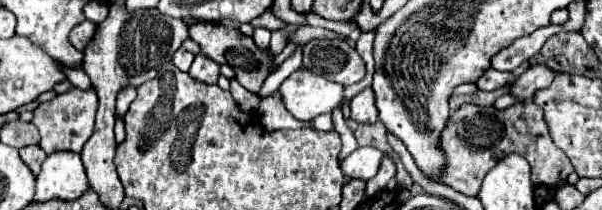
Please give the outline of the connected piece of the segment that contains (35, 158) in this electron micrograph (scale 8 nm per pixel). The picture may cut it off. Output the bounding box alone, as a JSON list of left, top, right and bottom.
[20,145,46,175]

